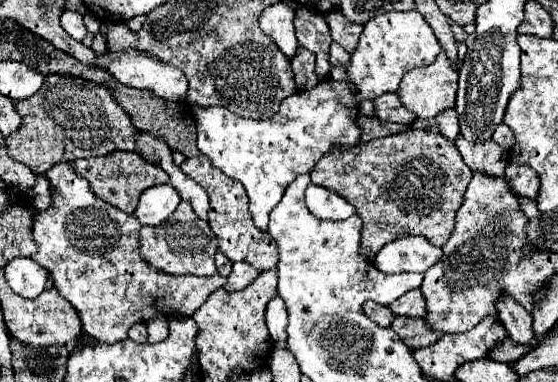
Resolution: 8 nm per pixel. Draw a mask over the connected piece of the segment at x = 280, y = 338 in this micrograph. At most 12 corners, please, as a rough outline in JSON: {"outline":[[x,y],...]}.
{"outline":[[280,295],[266,305],[266,327],[274,347],[286,347],[288,313]]}

